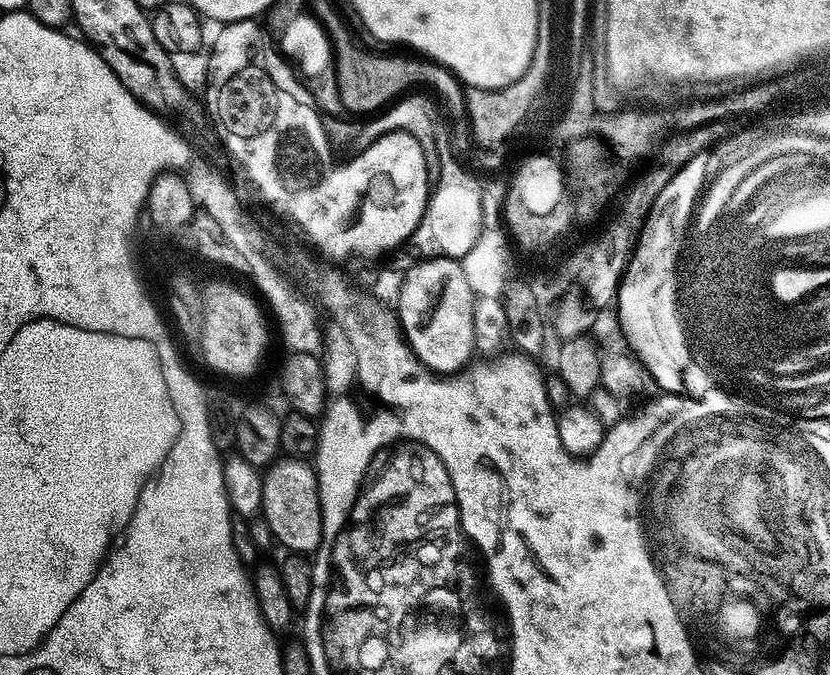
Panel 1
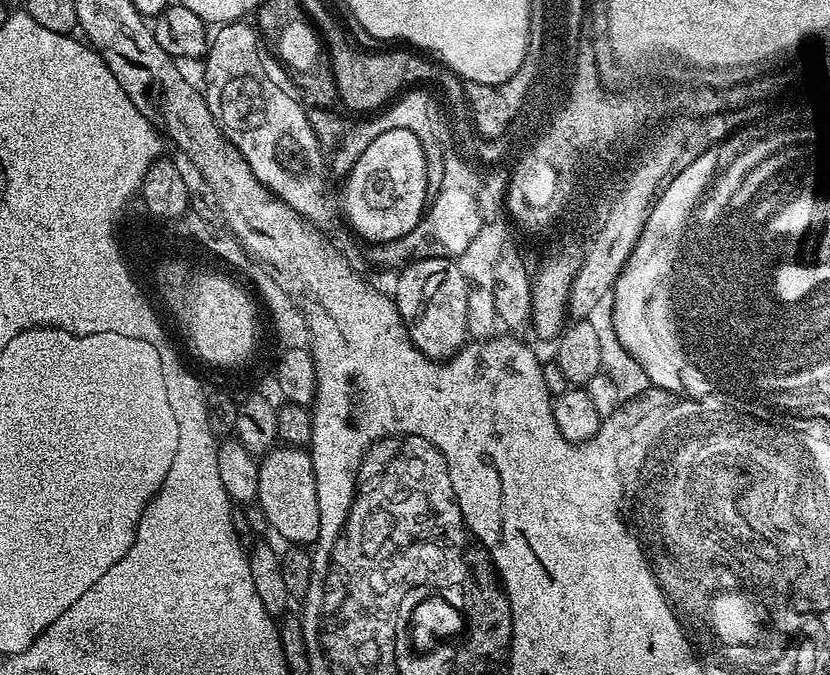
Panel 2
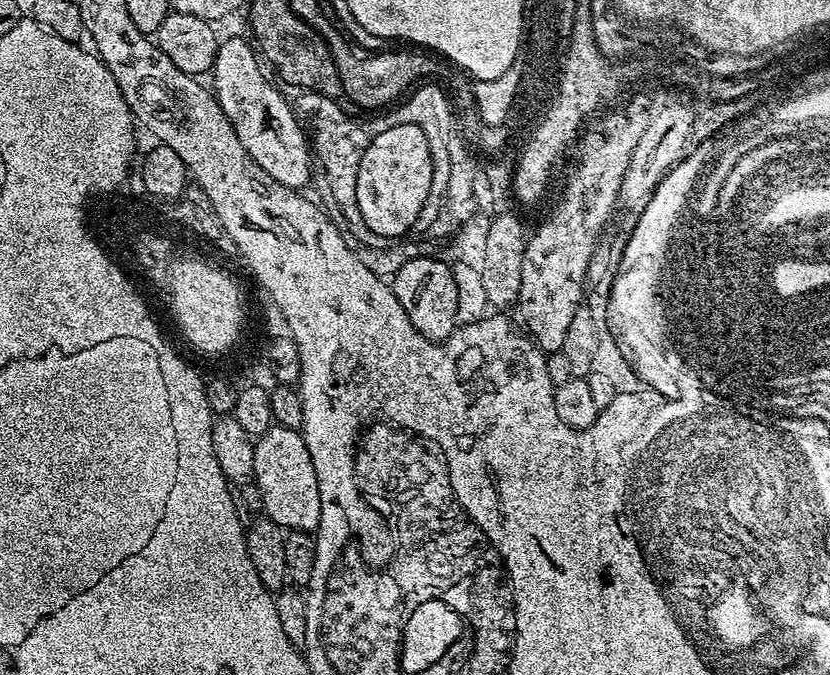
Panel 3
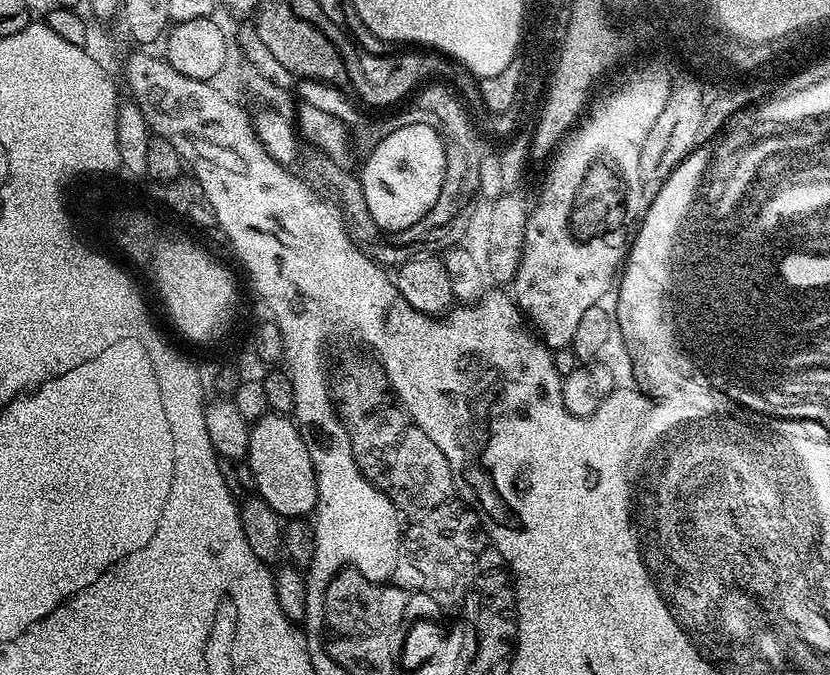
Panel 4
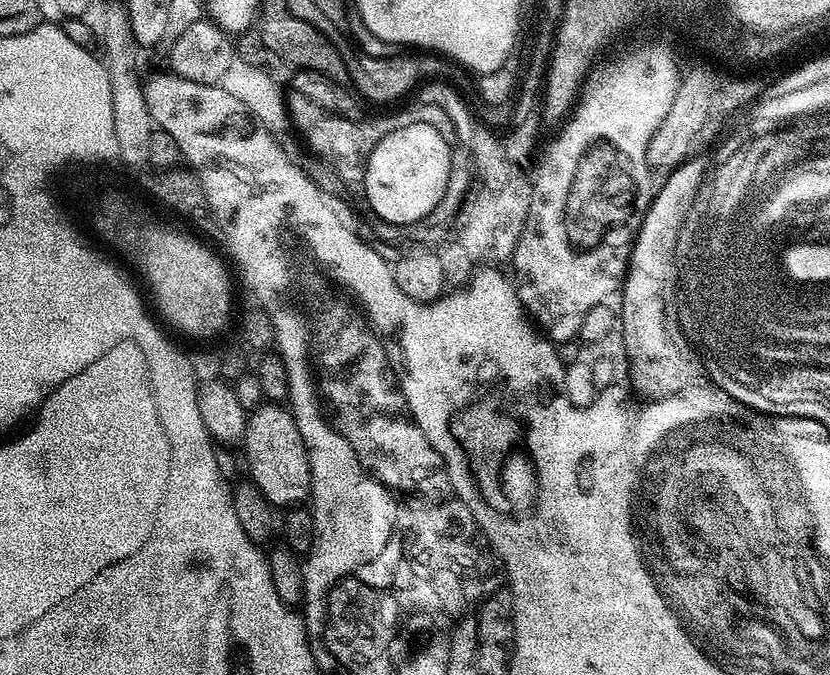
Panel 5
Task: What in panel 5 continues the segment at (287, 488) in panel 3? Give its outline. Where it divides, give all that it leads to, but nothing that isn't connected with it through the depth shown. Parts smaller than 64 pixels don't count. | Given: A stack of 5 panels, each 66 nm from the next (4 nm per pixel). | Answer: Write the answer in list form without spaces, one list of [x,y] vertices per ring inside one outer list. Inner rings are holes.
[[[264,402],[260,407],[251,409],[247,413],[248,421],[242,447],[244,456],[248,459],[248,472],[252,483],[258,486],[260,493],[269,502],[277,506],[296,506],[309,499],[312,490],[312,475],[308,461],[308,447],[302,442],[302,434],[294,422],[291,411],[276,402]]]

